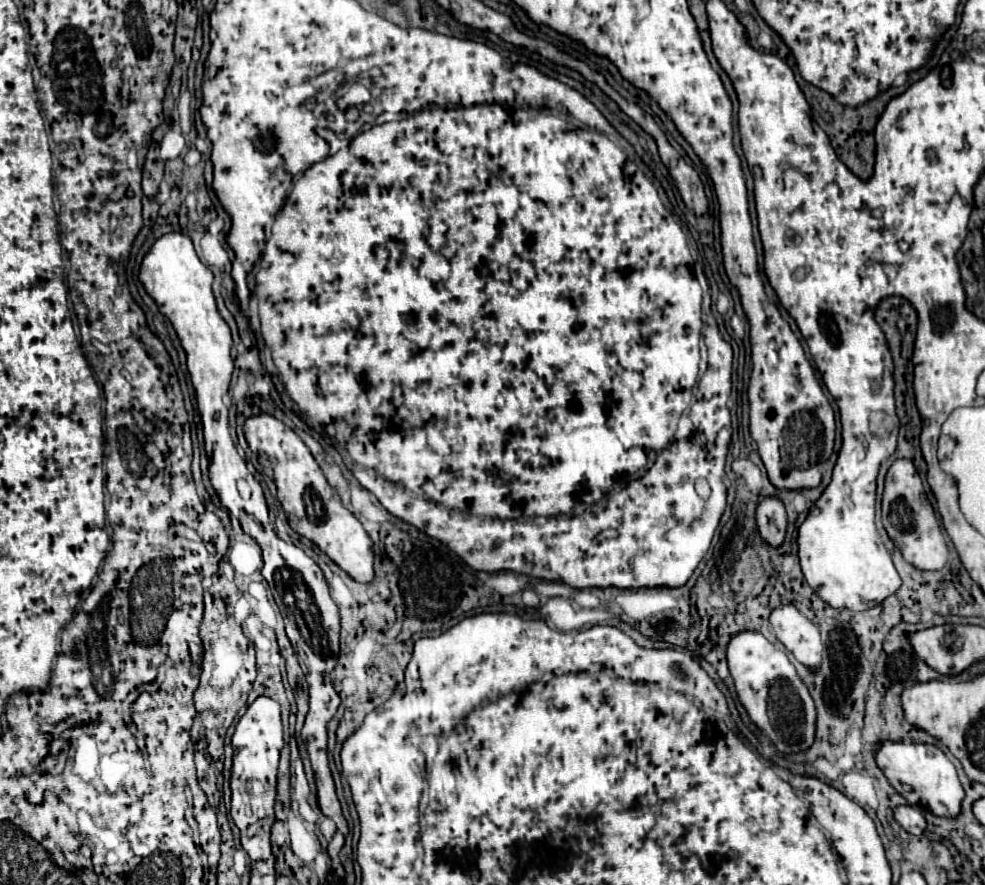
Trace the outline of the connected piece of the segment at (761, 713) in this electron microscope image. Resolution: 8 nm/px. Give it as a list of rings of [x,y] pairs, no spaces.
[[[741,630],[729,640],[727,662],[739,700],[749,712],[751,720],[773,740],[781,752],[795,754],[799,750],[807,750],[815,732],[815,706],[787,654],[777,650],[761,632]]]

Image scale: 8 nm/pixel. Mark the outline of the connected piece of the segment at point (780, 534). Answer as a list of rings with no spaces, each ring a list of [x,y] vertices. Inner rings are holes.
[[[765,496],[757,504],[757,528],[765,542],[771,546],[781,546],[787,532],[787,514],[785,506],[777,496]]]

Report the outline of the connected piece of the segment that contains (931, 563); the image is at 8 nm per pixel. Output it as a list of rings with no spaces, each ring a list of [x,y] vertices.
[[[895,460],[885,476],[885,492],[883,492],[883,526],[893,540],[893,544],[901,550],[903,558],[913,564],[917,570],[941,570],[947,564],[947,542],[941,534],[941,526],[935,518],[935,510],[929,504],[923,482],[911,460]]]

